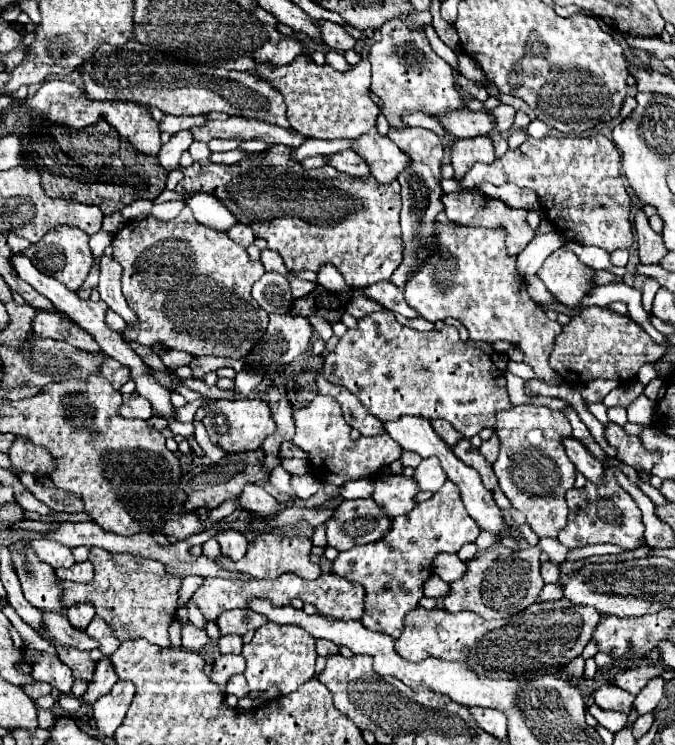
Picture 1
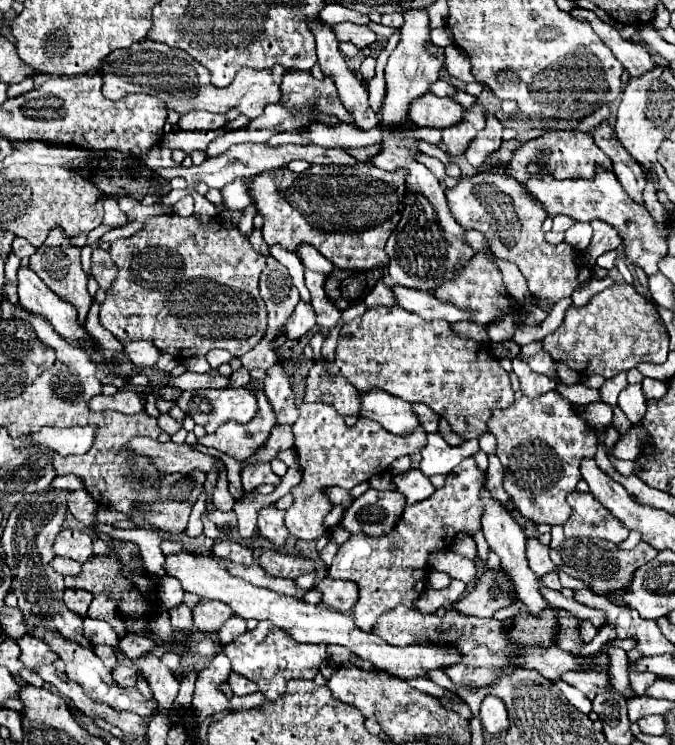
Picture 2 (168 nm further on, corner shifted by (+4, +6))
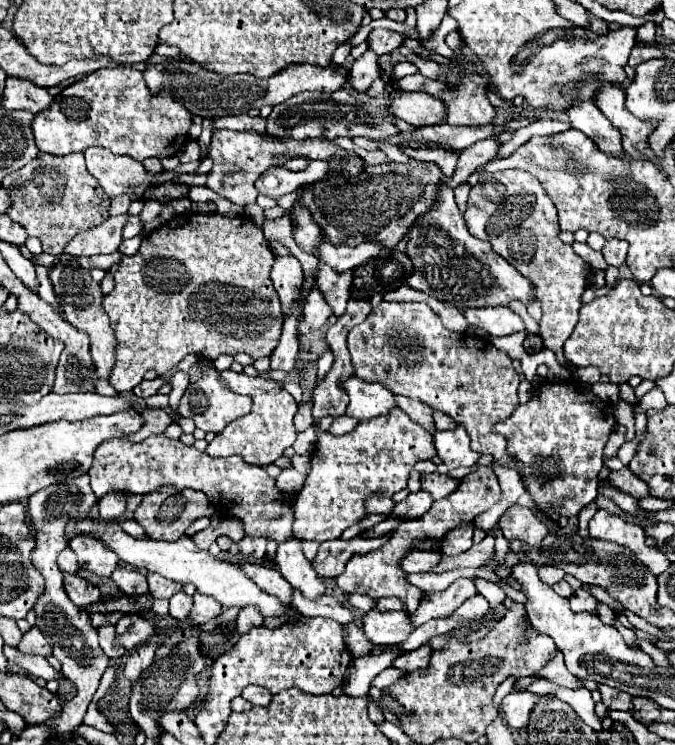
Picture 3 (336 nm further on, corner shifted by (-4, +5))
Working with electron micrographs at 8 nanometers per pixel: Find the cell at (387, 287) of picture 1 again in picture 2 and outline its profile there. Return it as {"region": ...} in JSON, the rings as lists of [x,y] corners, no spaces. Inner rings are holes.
{"region":[[[394,286],[392,288],[398,300],[398,306],[420,314],[426,320],[446,320],[448,324],[456,324],[456,322],[470,322],[470,312],[468,310],[460,310],[458,306],[452,306],[448,302],[438,300],[434,294],[430,292],[422,292],[422,290],[410,290],[410,288],[402,288],[402,286]]]}

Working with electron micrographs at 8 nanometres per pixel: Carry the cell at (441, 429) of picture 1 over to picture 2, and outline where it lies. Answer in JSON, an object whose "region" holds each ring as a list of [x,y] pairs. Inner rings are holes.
{"region":[[[412,402],[412,410],[414,410],[416,418],[420,420],[420,424],[422,424],[422,428],[424,428],[426,432],[436,432],[436,430],[438,430],[438,420],[440,420],[440,418],[438,418],[426,404]]]}

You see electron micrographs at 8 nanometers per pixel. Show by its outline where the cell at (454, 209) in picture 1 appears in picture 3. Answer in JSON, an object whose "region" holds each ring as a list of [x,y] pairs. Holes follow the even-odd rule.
{"region":[[[520,169],[498,171],[488,181],[480,181],[470,189],[464,219],[474,237],[488,241],[498,255],[502,255],[518,269],[518,273],[526,275],[534,283],[534,293],[542,303],[540,337],[544,347],[556,353],[562,367],[568,367],[570,361],[566,361],[562,345],[578,321],[578,309],[582,305],[580,297],[588,287],[592,269],[580,255],[572,251],[568,243],[558,239],[560,227],[556,207],[544,193],[538,179]]]}

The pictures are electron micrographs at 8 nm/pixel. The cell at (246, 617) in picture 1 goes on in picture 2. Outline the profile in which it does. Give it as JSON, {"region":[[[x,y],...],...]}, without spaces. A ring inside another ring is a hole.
{"region":[[[200,600],[192,608],[194,626],[202,632],[218,632],[218,628],[230,616],[234,616],[234,612],[224,602],[218,602],[218,600]]]}

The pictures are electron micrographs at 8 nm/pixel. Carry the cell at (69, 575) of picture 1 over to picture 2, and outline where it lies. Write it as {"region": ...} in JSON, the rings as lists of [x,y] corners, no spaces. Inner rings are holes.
{"region":[[[56,556],[56,558],[50,562],[50,566],[54,566],[54,570],[56,570],[58,574],[62,574],[62,576],[70,576],[70,574],[78,574],[78,570],[80,570],[82,564],[74,562],[74,560],[70,560],[70,558],[60,558],[60,556]]]}

